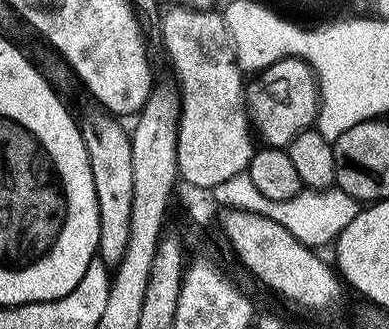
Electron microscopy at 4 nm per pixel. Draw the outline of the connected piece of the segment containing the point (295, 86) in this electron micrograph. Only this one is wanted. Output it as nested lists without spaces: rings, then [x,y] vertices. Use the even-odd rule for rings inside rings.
[[[286,57],[246,82],[247,116],[264,146],[286,149],[298,133],[312,128],[319,115],[319,82],[311,64],[302,57]],[[263,140],[263,141],[261,141]]]

